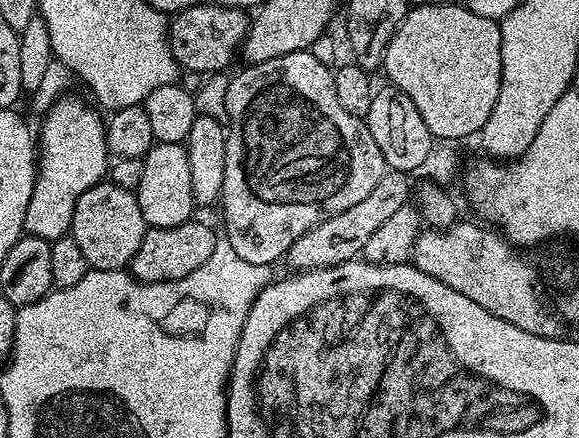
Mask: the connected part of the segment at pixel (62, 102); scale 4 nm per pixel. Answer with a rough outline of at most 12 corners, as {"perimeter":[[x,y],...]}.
{"perimeter":[[59,96],[37,132],[26,235],[70,233],[109,172],[107,125]]}

